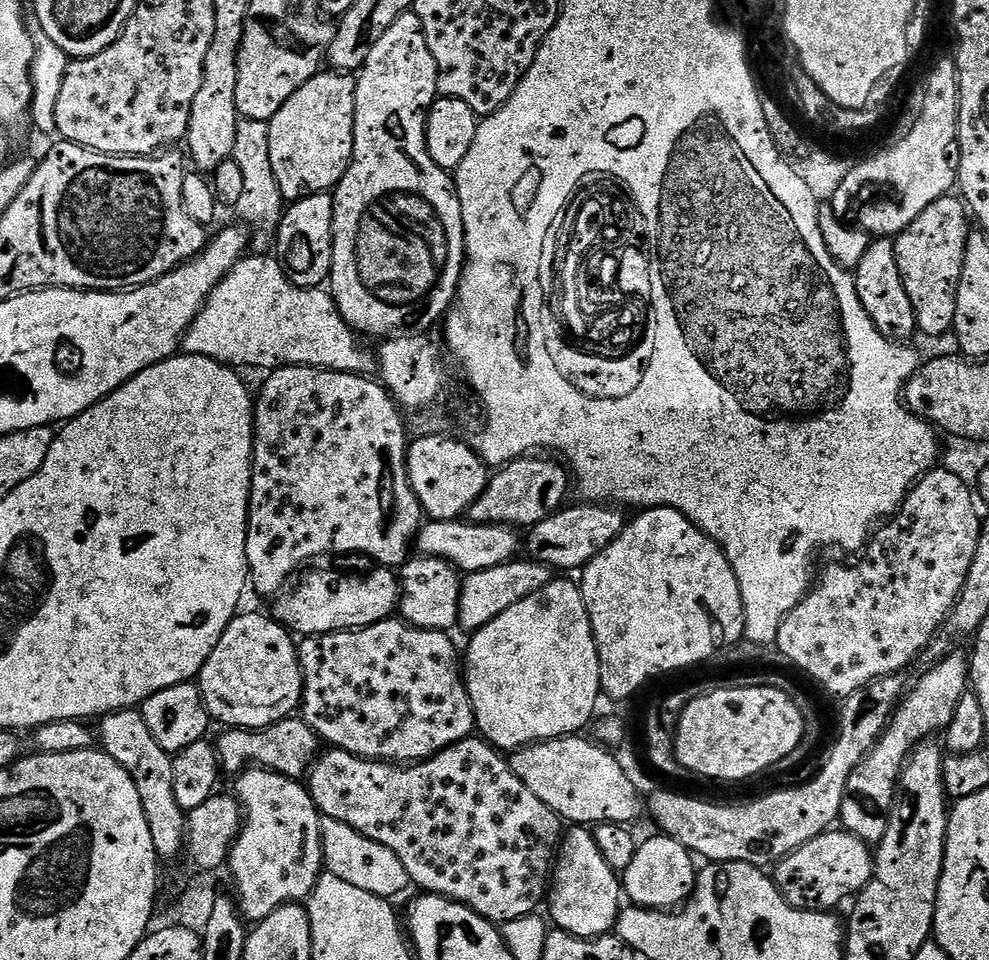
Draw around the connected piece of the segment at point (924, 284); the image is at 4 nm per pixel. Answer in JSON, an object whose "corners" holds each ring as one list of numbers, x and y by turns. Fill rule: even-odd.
{"corners":[[959,195,938,198,906,230,895,237,898,270,914,306,916,327,928,336,944,336,952,332,954,310,958,302,958,282,962,278,962,258,966,258,966,242,970,231,970,212]]}

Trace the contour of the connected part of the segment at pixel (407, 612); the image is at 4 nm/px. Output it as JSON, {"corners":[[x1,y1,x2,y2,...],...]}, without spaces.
{"corners":[[413,555,399,565,400,607,399,615,405,624,412,624,422,630,448,632,455,629,460,617,461,573,453,564,442,558]]}

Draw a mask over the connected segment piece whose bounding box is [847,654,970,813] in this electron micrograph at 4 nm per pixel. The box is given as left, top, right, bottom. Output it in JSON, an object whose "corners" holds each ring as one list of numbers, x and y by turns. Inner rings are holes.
{"corners":[[949,654,943,660,937,660,935,664,927,669,928,673,917,682,916,685,909,687,905,691,901,701,896,705,896,711,892,713,892,719,888,721,887,728,880,736,880,741,869,750,863,762,856,767,848,779,847,795,856,800,868,812,887,813,891,809,895,798,896,789,900,782,900,771,904,768,904,763,908,760,908,755,916,749,917,744,923,744,937,732,943,733,950,726,954,718,954,710,958,702,964,697,964,693,970,688,970,664,967,659,964,660,957,654]]}

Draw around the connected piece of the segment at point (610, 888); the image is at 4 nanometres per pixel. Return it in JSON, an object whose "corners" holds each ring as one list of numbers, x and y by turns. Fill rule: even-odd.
{"corners":[[584,826,569,827,563,833,556,853,550,891,546,897,546,908,552,911,551,923,559,931,568,932,571,936,603,936,616,927,622,911,620,900,622,901,621,881,602,858,595,835]]}

